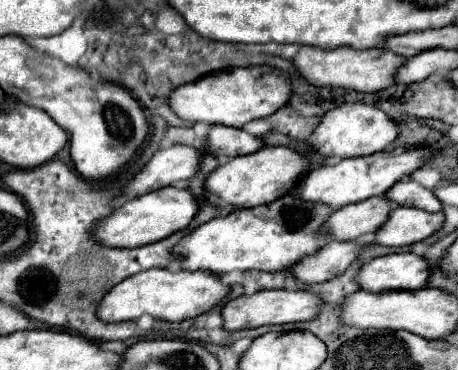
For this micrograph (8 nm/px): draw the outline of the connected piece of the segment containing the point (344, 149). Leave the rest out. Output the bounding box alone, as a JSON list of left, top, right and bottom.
[312,102,398,158]

